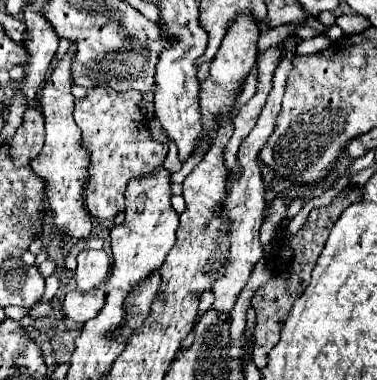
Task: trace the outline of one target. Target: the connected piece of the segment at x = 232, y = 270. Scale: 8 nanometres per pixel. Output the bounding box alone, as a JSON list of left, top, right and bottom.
[213,34,299,318]

